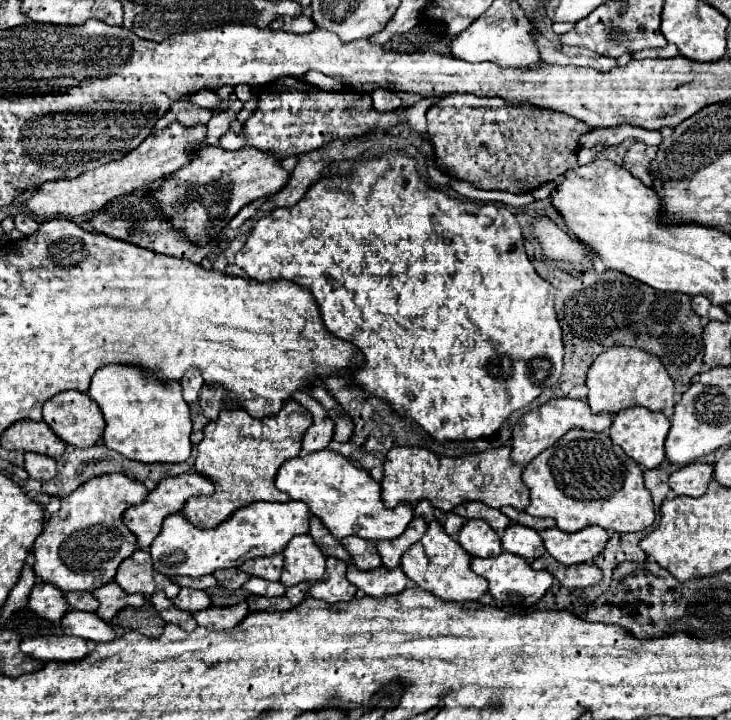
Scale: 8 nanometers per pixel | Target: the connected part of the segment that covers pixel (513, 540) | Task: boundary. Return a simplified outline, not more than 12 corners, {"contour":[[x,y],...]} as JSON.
{"contour":[[511,524],[503,532],[503,550],[529,562],[545,554],[539,532]]}

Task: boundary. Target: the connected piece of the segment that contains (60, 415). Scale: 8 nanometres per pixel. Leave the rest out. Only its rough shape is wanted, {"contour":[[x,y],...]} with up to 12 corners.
{"contour":[[61,392],[43,420],[69,446],[101,442],[105,420],[81,392]]}

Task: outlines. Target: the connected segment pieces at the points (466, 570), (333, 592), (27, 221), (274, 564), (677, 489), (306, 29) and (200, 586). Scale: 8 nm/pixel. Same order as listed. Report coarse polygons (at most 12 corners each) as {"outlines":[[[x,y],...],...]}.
{"outlines":[[[433,520],[401,560],[423,590],[475,602],[487,580]],[[327,558],[325,578],[309,596],[329,604],[349,602],[357,588],[347,582],[347,562]],[[17,214],[15,228],[33,236],[41,226],[35,218]],[[283,554],[251,558],[239,568],[251,576],[279,580]],[[693,462],[669,476],[675,494],[699,498],[713,466]],[[309,16],[277,18],[271,30],[309,34],[315,22]],[[215,576],[173,578],[179,586],[207,590],[217,584]]]}

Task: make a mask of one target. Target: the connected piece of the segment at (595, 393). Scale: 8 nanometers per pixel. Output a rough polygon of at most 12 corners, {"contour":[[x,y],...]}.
{"contour":[[613,346],[585,384],[593,414],[675,404],[673,380],[653,354]]}

